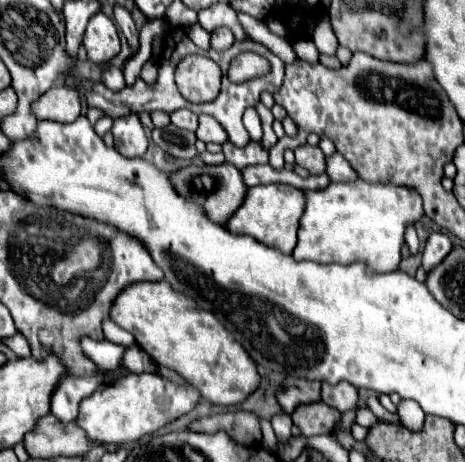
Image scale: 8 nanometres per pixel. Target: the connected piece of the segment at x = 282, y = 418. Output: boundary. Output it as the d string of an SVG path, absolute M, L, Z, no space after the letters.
M286 413L275 415L271 425L279 442L286 442L292 436L293 422L290 415Z

